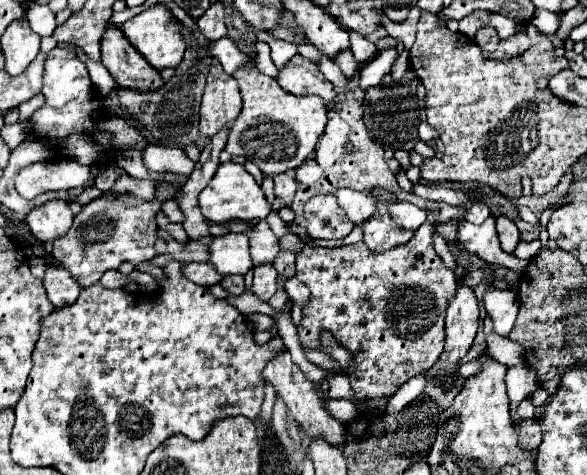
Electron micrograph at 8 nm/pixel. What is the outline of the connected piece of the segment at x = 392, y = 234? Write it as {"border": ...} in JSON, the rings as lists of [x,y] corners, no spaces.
{"border":[[[371,192],[371,194],[377,198],[379,212],[371,220],[367,220],[363,224],[363,232],[365,232],[363,242],[373,252],[385,252],[387,248],[395,248],[399,244],[407,244],[415,236],[415,232],[401,228],[387,214],[389,205],[398,202],[398,200],[391,194],[387,194],[387,192]]]}

